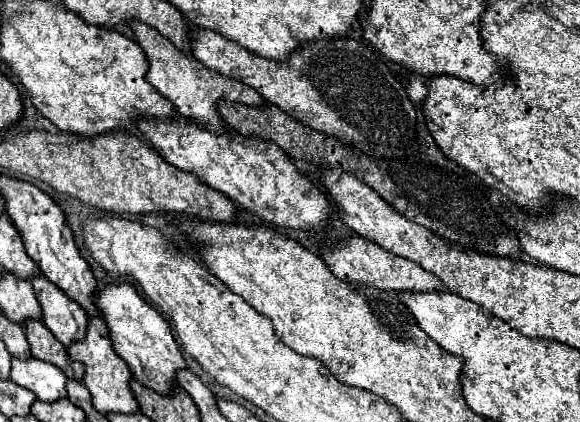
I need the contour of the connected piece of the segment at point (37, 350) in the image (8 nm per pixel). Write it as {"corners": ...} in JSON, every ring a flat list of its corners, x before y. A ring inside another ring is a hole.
{"corners":[[28,320,24,324,26,328,26,338,30,342,30,352,34,358,40,358,44,362,50,362,54,366,58,366,60,370,64,370,64,374,72,380,82,380,84,376,84,366,80,362,74,362,64,344,58,342,52,332,40,322,40,320]]}

